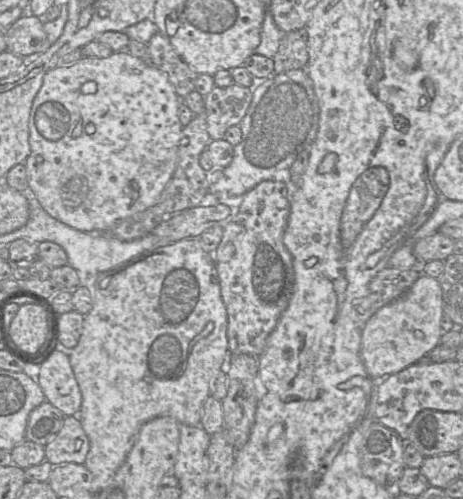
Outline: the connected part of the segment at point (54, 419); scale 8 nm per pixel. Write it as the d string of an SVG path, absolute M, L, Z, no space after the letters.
M48 401L35 407L29 414L25 440L46 445L63 426L65 414Z

